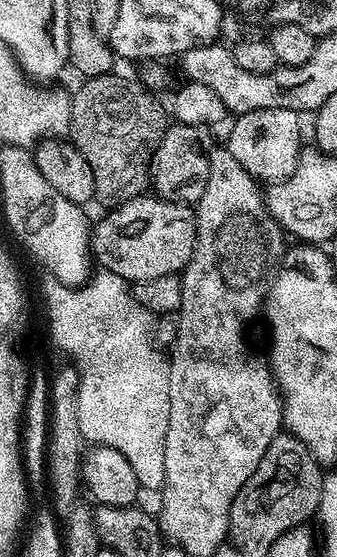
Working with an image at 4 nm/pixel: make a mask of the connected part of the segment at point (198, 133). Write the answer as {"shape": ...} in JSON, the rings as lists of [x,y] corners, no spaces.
{"shape":[[[169,124],[164,138],[152,151],[150,185],[155,196],[161,197],[163,201],[189,207],[195,206],[196,202],[202,199],[202,191],[206,191],[206,179],[210,179],[208,133],[209,130],[204,127]]]}

